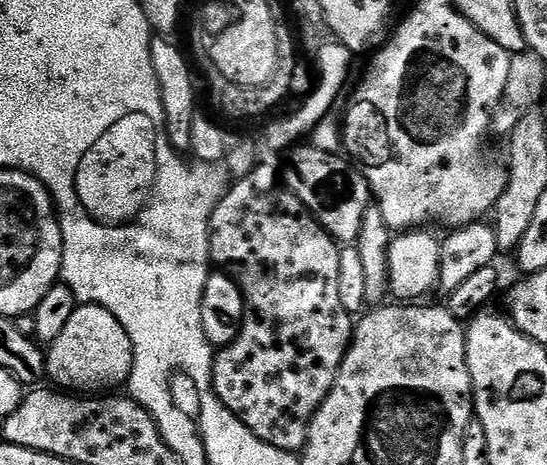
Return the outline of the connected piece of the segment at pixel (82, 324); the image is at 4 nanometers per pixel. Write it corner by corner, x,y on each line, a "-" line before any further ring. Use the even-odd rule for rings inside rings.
96,303
76,306
73,317
69,317
65,329
61,329
61,337
49,344
46,356
47,375
55,382
52,384
71,393
107,393
122,388
133,369
133,345
129,341
129,333
125,333
121,321
117,321
109,309
98,307

